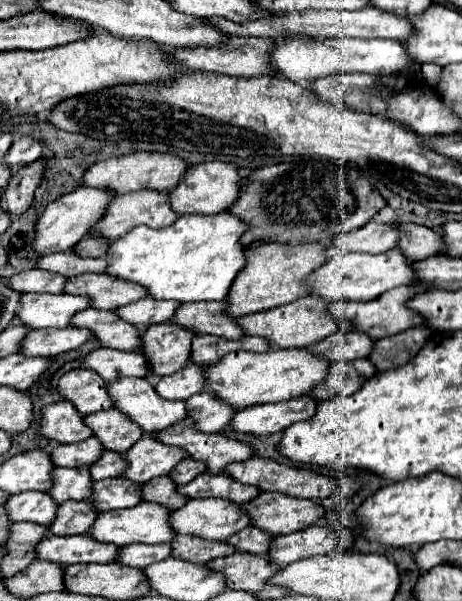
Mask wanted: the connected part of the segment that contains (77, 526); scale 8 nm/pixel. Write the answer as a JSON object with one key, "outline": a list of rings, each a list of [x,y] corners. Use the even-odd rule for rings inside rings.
{"outline":[[[66,501],[58,507],[56,519],[50,523],[52,535],[82,535],[90,531],[90,523],[98,517],[98,511],[88,501]]]}

